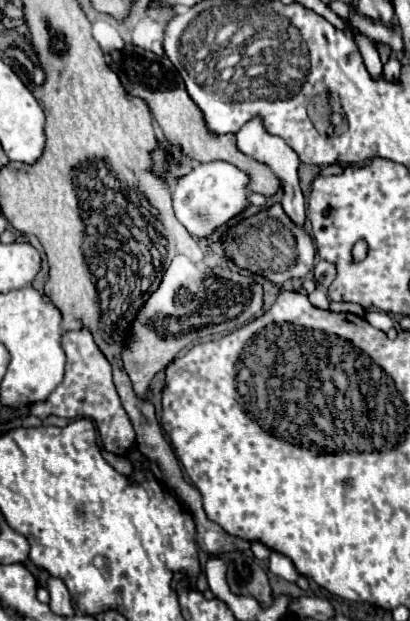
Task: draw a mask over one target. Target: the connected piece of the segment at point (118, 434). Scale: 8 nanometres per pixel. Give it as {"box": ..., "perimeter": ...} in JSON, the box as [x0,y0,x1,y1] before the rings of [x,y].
{"box":[30,328,134,456],"perimeter":[[[86,328],[64,332],[62,348],[66,352],[64,380],[44,402],[34,402],[30,406],[30,412],[38,418],[46,418],[50,414],[70,418],[70,420],[74,416],[90,416],[100,432],[104,448],[116,456],[126,456],[130,452],[130,448],[134,446],[134,428],[132,428],[132,424],[120,404],[118,392],[114,388],[110,362],[104,358],[104,354],[96,346],[90,330],[86,330]]]}

